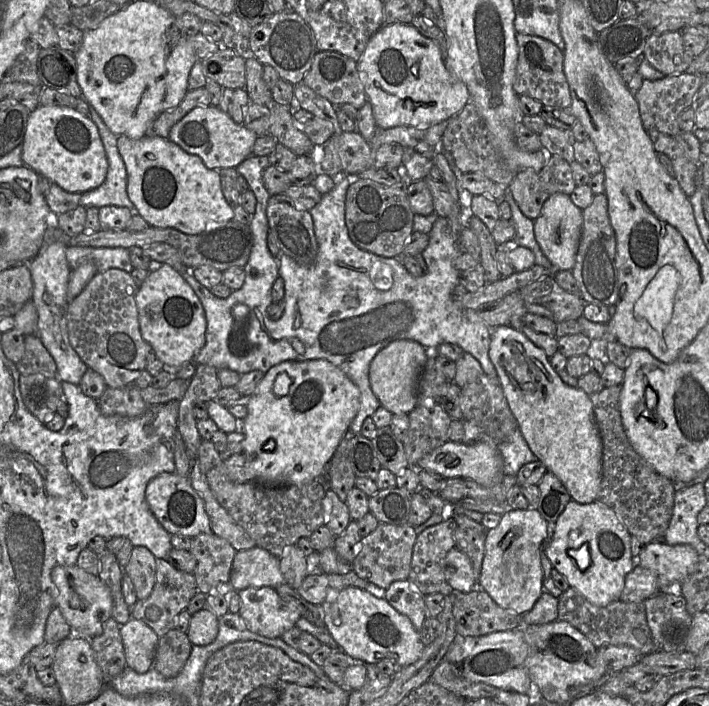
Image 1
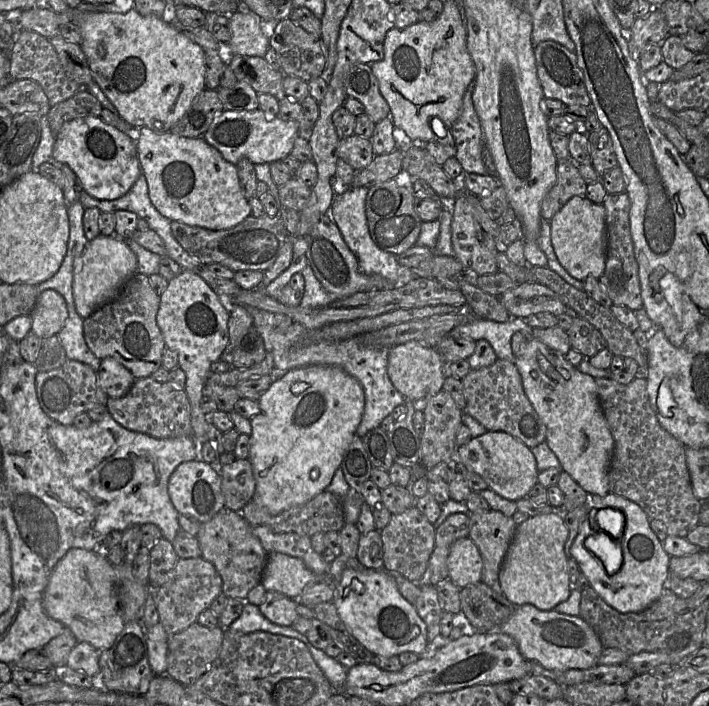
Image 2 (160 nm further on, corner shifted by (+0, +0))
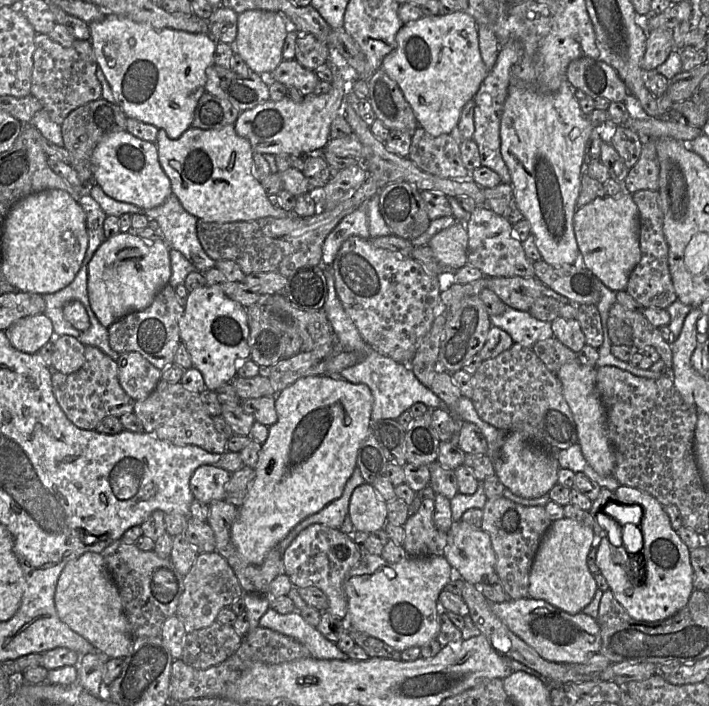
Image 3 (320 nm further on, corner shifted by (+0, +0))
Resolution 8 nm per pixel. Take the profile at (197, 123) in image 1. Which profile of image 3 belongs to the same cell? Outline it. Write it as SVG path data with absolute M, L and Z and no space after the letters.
M329 49L329 64L333 80L331 89L321 95L306 95L301 103L289 98L279 101L267 101L256 107L240 112L234 123L236 133L246 138L254 153L259 154L299 154L319 152L328 144L333 120L339 115L344 98L346 81L356 82L358 73L336 49Z

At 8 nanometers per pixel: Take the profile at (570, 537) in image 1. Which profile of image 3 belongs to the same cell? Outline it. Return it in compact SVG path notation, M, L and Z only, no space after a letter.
M621 485L614 491L615 501L624 506L639 505L643 509L643 517L639 524L642 533L641 552L631 553L625 546L615 545L611 539L613 532L607 533L610 551L606 557L603 557L603 548L601 542L595 551L595 564L600 573L606 579L609 589L614 594L617 601L625 608L628 614L639 621L660 621L675 615L688 602L693 586L693 569L690 561L690 550L683 544L669 521L665 513L664 506L649 493Z

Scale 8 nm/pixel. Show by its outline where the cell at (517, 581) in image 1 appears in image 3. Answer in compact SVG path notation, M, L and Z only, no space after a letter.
M568 518L555 520L545 532L530 576L528 596L541 599L569 614L579 614L592 601L598 587L589 568L589 555L595 538L594 530Z

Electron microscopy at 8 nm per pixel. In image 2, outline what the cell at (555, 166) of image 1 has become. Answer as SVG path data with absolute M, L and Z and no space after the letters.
M572 160L558 161L557 181L541 204L543 220L550 221L572 197L585 197L588 185L578 170L578 164Z

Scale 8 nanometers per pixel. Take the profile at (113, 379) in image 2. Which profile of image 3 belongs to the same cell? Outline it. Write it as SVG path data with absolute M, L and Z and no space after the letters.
M120 353L116 363L119 383L133 399L147 397L161 380L162 371L139 353Z

